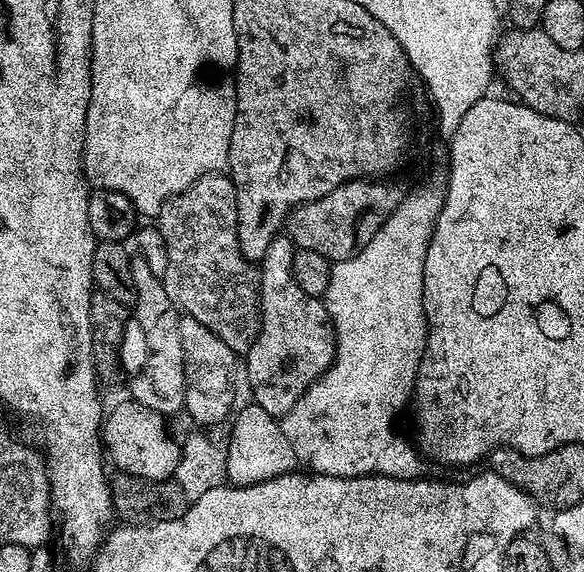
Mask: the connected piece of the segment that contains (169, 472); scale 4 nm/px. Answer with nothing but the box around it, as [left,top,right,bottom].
[101,400,181,480]

